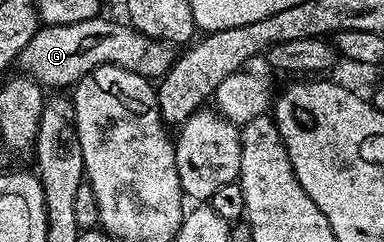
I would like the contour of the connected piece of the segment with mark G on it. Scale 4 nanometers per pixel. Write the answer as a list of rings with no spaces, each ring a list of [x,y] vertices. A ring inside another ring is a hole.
[[[104,19],[74,22],[66,26],[41,26],[34,38],[26,42],[19,56],[18,64],[24,67],[21,68],[23,75],[32,77],[45,89],[64,90],[67,84],[68,87],[75,86],[86,74],[104,64],[113,64],[149,78],[159,78],[168,73],[178,55],[173,45],[150,38],[127,22],[115,24],[112,20]]]

